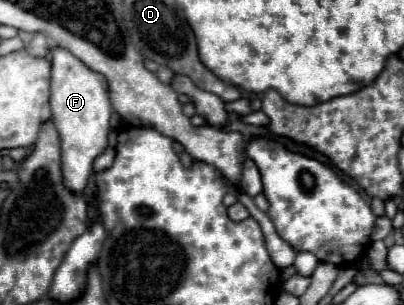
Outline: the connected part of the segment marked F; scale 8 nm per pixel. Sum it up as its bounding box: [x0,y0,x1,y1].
[51,47,113,195]

